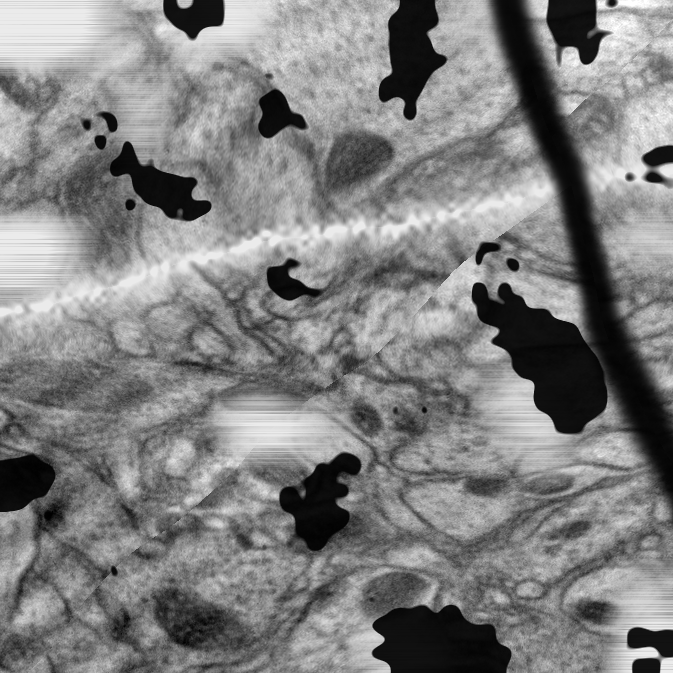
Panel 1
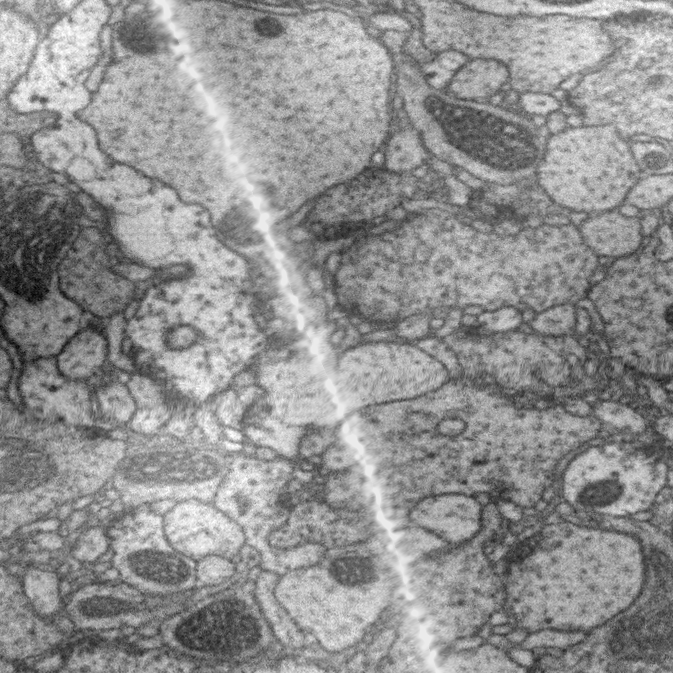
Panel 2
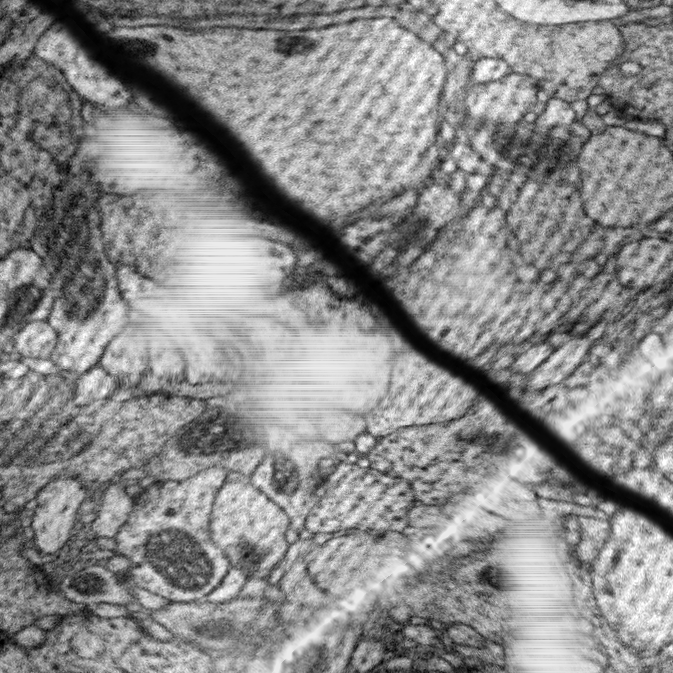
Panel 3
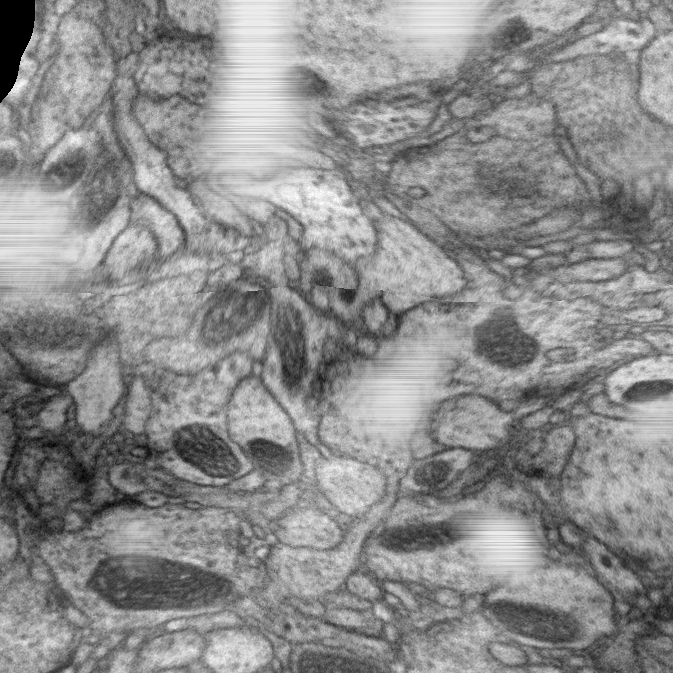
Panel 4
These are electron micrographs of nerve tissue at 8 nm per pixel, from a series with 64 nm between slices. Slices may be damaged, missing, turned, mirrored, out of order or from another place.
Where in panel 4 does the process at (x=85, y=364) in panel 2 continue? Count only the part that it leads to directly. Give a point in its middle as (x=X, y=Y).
(x=127, y=256)

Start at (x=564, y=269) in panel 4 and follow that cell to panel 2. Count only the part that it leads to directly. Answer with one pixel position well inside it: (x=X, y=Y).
(x=558, y=321)

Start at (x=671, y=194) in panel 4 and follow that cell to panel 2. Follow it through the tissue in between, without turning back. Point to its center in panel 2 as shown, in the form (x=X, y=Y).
(x=607, y=234)

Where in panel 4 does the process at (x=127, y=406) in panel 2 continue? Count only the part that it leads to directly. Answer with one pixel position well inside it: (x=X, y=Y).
(x=143, y=211)

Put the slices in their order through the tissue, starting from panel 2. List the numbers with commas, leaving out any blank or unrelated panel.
2, 1, 3, 4

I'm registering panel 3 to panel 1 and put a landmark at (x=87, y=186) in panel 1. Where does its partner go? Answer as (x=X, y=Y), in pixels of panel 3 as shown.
(x=53, y=233)

